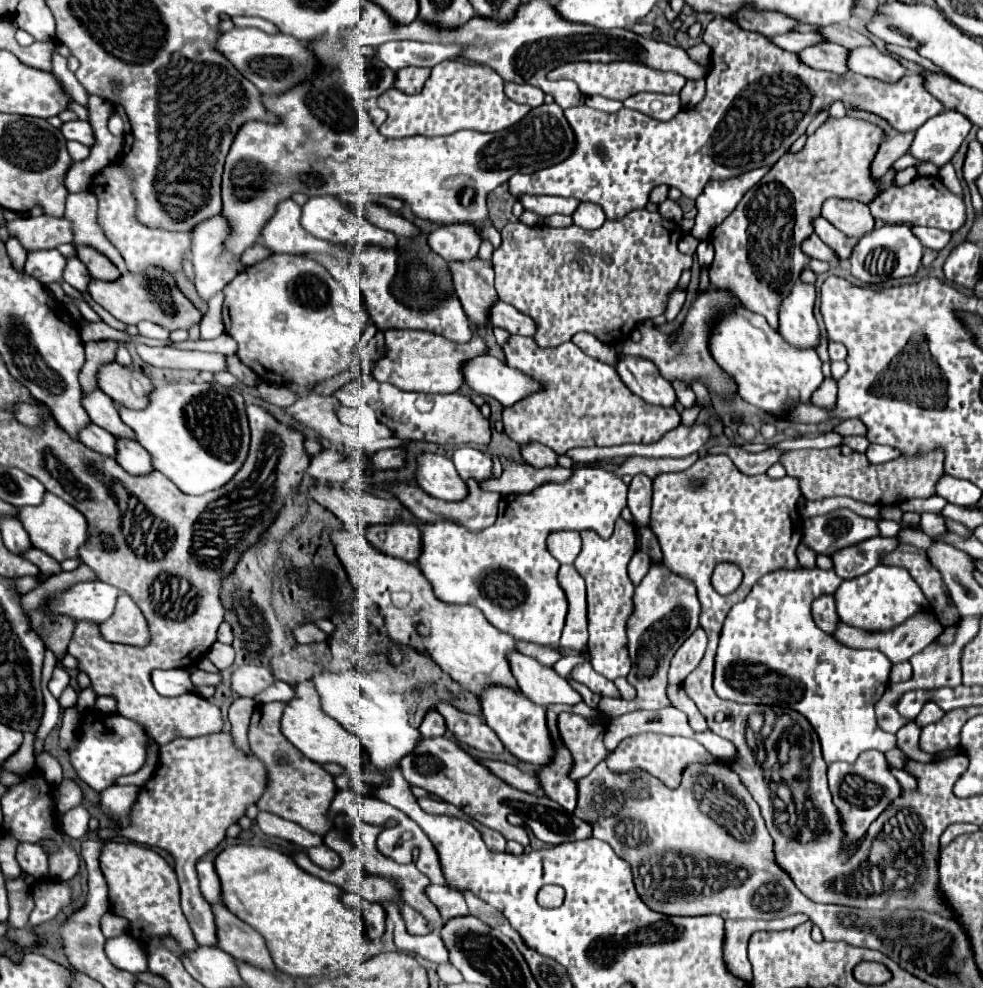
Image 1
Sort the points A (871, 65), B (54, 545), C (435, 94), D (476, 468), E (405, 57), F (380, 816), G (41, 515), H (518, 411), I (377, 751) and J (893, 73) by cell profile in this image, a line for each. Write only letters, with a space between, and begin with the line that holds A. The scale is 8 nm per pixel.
A J
B G
C
D
E
F
H
I

